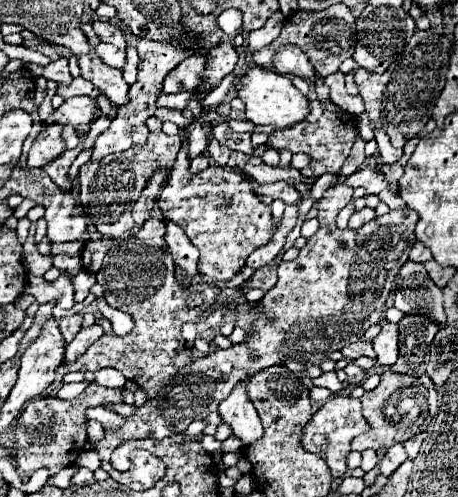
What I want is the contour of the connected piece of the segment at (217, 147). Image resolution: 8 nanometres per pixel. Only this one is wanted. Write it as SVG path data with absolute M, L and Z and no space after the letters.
M212 139L210 147L208 147L208 155L216 165L226 165L228 157L230 157L231 150L228 147L222 147L216 139Z

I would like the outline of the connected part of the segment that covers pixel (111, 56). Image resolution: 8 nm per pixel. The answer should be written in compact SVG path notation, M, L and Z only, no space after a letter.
M98 45L96 53L106 65L112 65L116 69L122 69L126 62L126 49L118 49L114 45Z

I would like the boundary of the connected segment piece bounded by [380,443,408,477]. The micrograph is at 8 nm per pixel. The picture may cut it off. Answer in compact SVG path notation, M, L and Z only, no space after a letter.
M402 443L392 445L392 447L388 449L388 455L386 455L386 457L382 459L382 463L380 463L382 475L390 477L390 473L396 471L406 459L408 459L408 455L406 455L406 451L404 451L404 445L402 445Z

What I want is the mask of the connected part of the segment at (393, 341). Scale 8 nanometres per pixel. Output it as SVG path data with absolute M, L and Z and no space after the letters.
M384 323L382 331L374 339L374 351L376 351L376 361L380 365L394 365L398 359L398 325Z

